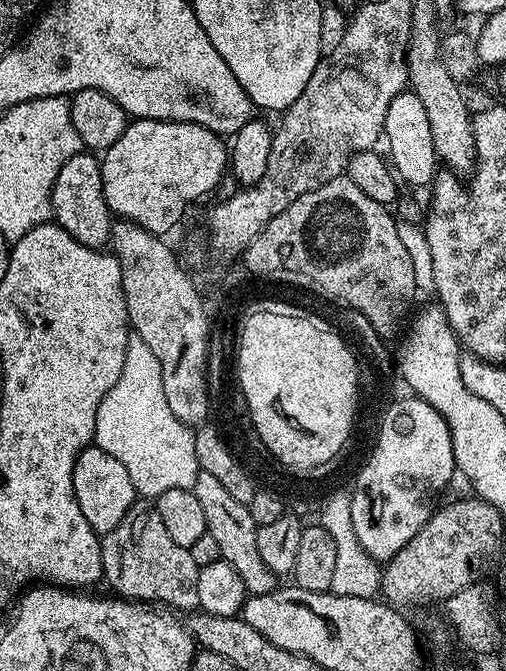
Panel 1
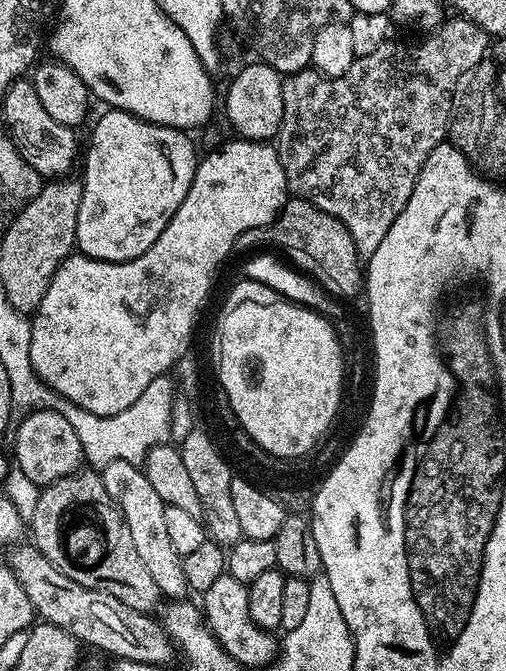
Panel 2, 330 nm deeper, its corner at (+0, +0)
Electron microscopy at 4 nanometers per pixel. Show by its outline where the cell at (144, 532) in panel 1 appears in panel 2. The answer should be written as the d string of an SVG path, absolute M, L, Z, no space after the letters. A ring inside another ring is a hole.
M125 460L110 462L104 465L100 477L106 490L120 508L122 518L126 518L126 526L130 526L130 534L134 537L134 546L138 549L138 555L141 556L147 572L158 585L161 597L169 601L185 599L190 589L186 582L184 561L178 550L174 550L173 544L170 543L166 530L166 505L162 498L158 498L154 486L150 486L150 478L146 478L143 467Z

